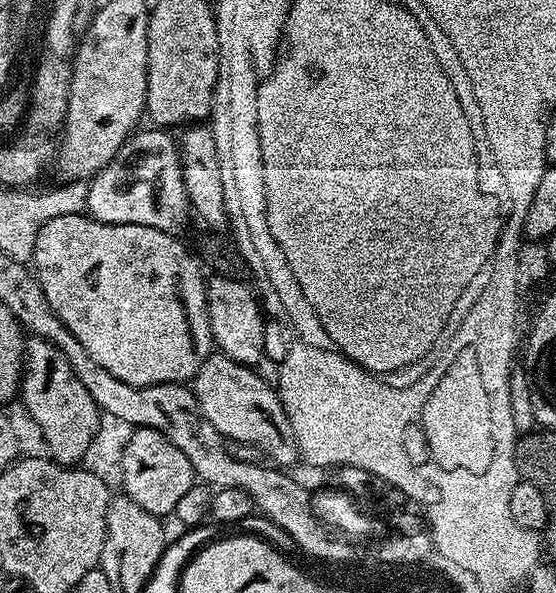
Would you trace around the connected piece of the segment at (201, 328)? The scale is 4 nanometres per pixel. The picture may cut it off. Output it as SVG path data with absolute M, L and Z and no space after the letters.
M86 213L57 216L57 220L49 220L49 224L45 224L45 228L41 228L41 232L35 237L33 273L45 292L45 300L49 300L53 312L57 312L65 328L69 328L69 332L73 332L73 336L81 340L81 348L85 348L85 352L89 352L89 356L93 356L93 360L97 360L97 364L105 368L105 372L113 372L113 376L117 376L117 380L125 380L125 384L148 386L162 382L190 383L201 364L213 352L205 274L199 271L200 263L197 258L195 263L194 256L175 238L178 237L174 233L141 224L105 224Z

